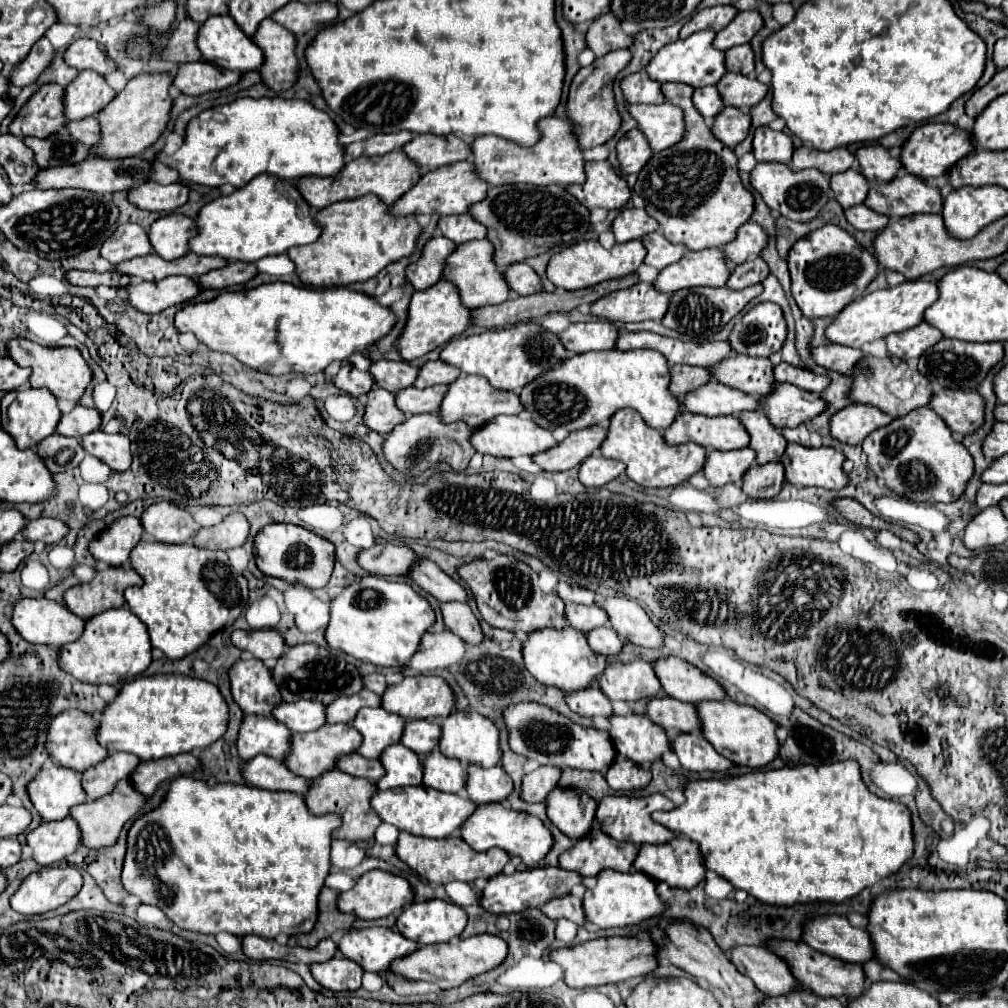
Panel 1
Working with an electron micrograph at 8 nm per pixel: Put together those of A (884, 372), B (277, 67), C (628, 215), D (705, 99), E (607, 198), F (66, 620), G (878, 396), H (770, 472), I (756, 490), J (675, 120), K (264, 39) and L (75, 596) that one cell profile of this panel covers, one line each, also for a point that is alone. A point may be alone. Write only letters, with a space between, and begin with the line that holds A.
A G
B K
C
D
E
F
H I
J
L

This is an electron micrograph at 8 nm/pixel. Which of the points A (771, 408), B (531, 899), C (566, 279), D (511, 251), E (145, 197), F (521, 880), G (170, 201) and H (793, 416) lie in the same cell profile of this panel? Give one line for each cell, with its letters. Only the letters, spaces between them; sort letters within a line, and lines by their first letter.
A H
B F
C
D
E G

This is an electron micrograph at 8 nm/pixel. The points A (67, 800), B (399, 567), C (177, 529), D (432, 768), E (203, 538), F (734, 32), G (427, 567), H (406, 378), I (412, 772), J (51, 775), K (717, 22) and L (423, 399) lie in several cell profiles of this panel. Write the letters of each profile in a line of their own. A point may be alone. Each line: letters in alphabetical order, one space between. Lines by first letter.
A J
B
C
D
E
F
G
H
I
K
L

